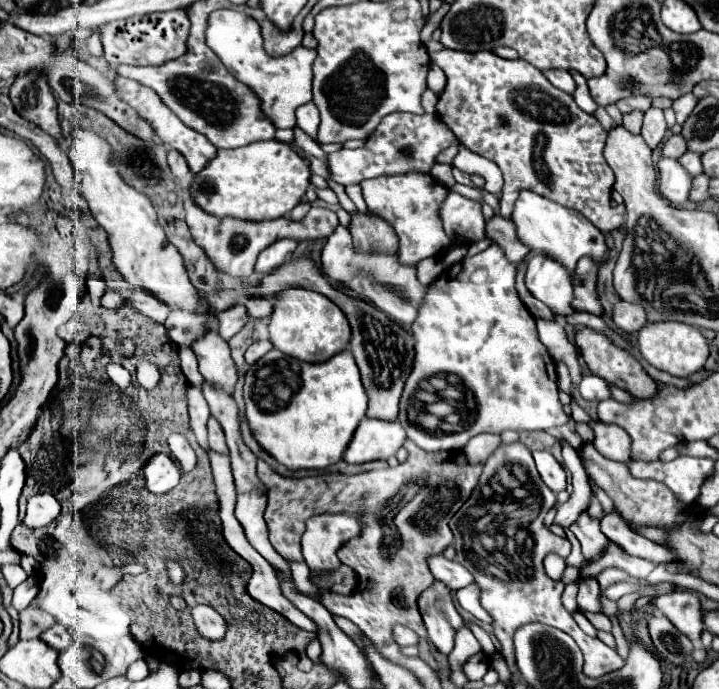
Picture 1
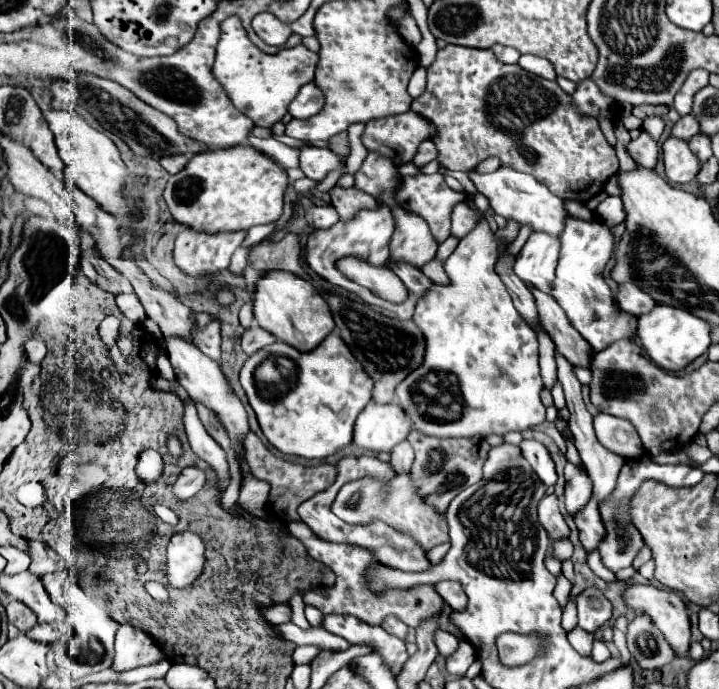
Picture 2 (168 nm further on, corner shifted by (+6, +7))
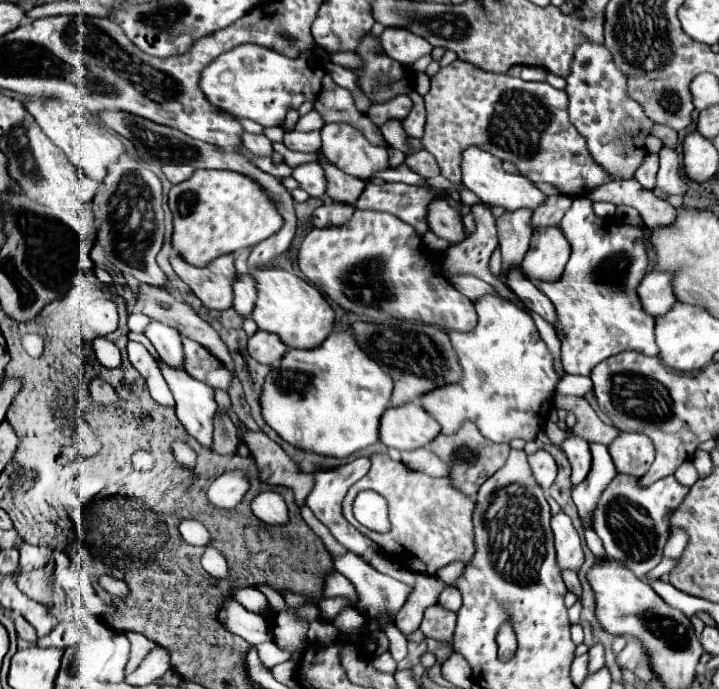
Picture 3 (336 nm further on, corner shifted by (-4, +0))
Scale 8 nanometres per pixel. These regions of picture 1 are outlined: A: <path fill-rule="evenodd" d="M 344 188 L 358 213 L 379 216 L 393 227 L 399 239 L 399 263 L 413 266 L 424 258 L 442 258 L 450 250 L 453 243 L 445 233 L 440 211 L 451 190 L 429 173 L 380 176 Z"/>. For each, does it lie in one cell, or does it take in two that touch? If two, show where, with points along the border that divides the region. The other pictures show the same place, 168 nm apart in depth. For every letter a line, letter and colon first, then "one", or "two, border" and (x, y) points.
A: two, border (360, 184), (361, 194), (370, 214)

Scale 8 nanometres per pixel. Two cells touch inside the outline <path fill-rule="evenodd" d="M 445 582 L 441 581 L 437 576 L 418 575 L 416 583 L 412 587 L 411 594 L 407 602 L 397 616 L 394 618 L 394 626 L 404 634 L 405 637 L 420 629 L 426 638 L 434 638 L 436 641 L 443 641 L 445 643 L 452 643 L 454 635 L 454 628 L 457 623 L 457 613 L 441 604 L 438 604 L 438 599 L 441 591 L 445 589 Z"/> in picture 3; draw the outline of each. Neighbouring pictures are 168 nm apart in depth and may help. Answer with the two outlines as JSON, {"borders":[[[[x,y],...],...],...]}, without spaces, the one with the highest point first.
{"borders":[[[[418,575],[416,583],[412,587],[407,602],[394,618],[394,626],[405,637],[420,629],[424,612],[428,606],[438,603],[441,591],[445,589],[445,582],[437,576]]],[[[435,603],[426,608],[420,630],[426,638],[434,638],[436,641],[450,644],[452,643],[457,618],[456,612]]]]}

